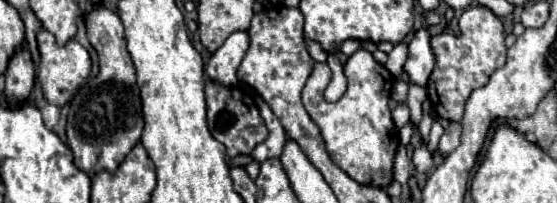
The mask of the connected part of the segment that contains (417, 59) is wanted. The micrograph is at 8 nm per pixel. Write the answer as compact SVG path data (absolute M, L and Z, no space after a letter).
M423 28L409 42L409 58L405 64L405 72L409 76L409 82L417 86L427 86L427 80L435 66L435 56L431 52L429 38L429 32Z

